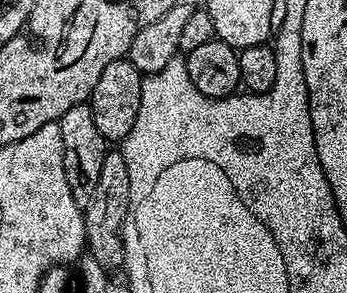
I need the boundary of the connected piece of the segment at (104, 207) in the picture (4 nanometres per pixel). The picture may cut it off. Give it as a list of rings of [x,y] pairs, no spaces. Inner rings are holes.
[[[110,149],[103,160],[103,169],[99,175],[99,184],[95,187],[95,196],[91,196],[91,204],[83,210],[88,257],[99,260],[99,264],[106,272],[120,271],[125,265],[125,245],[121,230],[125,226],[130,200],[131,175],[127,172],[127,160],[123,160],[120,149]]]

